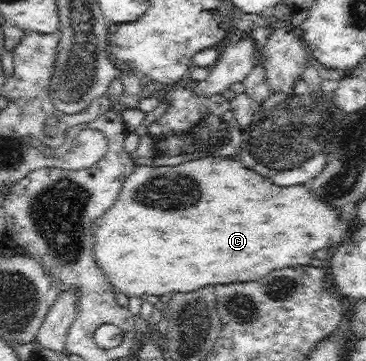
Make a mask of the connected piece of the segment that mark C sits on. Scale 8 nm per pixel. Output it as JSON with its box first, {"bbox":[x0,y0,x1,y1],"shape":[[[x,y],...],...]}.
{"bbox":[93,156,350,300],"shape":[[[207,156],[182,162],[177,166],[135,166],[130,176],[122,182],[122,192],[116,198],[114,204],[104,216],[100,216],[94,222],[93,253],[98,266],[106,273],[114,291],[118,291],[128,298],[141,297],[143,299],[156,300],[158,297],[168,296],[172,293],[190,293],[194,290],[214,287],[218,284],[232,284],[232,282],[246,282],[246,280],[258,280],[266,276],[272,270],[280,270],[284,266],[296,266],[296,264],[308,264],[316,250],[338,246],[350,236],[349,222],[341,216],[340,211],[330,208],[326,202],[318,200],[306,186],[290,186],[290,188],[278,188],[270,180],[262,178],[254,170],[248,170],[242,162],[232,158],[216,158]]]}

